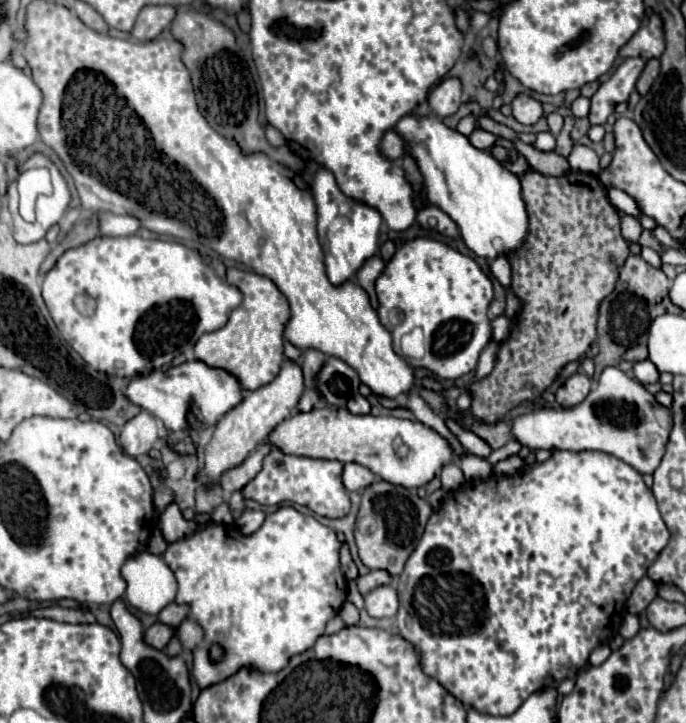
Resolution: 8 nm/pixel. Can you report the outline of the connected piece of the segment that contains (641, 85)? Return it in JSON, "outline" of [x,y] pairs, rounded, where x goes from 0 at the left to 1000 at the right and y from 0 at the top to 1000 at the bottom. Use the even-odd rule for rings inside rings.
{"outline":[[[956,80],[945,83],[945,86],[942,86],[942,94],[939,94],[939,100],[933,102],[930,116],[927,116],[930,127],[933,127],[933,130],[942,130],[959,102],[962,102],[962,83],[956,83]]]}

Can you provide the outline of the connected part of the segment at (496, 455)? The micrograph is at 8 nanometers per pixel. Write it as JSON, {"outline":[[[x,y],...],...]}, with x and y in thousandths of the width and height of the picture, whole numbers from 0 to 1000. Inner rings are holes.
{"outline":[[[745,609],[732,620],[719,624],[710,632],[710,636],[717,645],[720,645],[729,636],[738,635],[745,629],[757,627],[759,620],[761,620],[761,615],[757,611],[754,611],[752,609]]]}

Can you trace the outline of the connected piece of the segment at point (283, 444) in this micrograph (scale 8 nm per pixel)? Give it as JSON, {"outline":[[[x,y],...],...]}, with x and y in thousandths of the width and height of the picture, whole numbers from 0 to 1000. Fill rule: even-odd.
{"outline":[[[484,562],[455,564],[452,570],[431,570],[420,575],[391,600],[391,611],[399,620],[411,622],[414,628],[426,631],[478,633],[478,636],[490,633],[496,639],[528,642],[557,664],[566,664],[569,669],[589,675],[621,672],[644,650],[647,642],[668,639],[668,631],[662,628],[653,609],[615,584],[542,573],[519,575],[504,564]],[[577,603],[583,603],[589,614],[598,620],[598,628],[592,633],[580,633],[571,622],[571,609]]]}

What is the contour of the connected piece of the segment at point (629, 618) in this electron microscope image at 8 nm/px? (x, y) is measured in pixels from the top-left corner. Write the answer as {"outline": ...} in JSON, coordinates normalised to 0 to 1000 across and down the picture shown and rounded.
{"outline":[[[913,849],[902,869],[902,877],[911,884],[923,882],[933,871],[930,852]]]}

